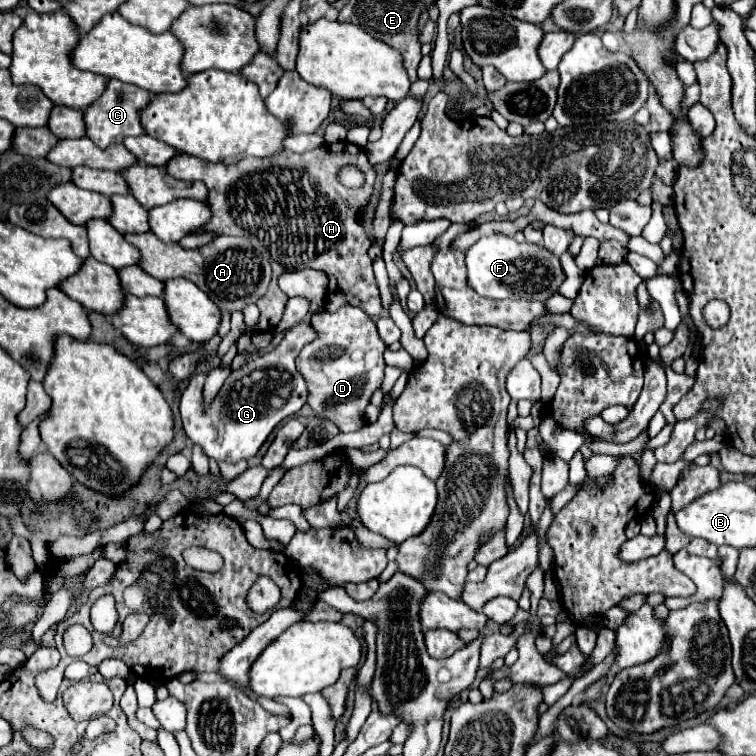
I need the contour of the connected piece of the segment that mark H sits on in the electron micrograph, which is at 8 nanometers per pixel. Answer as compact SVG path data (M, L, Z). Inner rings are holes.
M338 141L338 143L326 143L320 145L314 151L306 153L292 153L292 151L280 151L272 155L270 159L242 159L242 163L236 165L222 165L222 163L208 163L204 159L192 157L192 155L176 155L172 163L166 163L164 167L168 175L180 181L202 181L208 187L208 207L212 207L212 219L208 221L208 227L200 227L200 231L192 233L214 233L214 235L248 235L254 247L264 247L268 251L268 259L272 259L272 281L268 287L268 293L258 299L258 309L260 309L260 319L254 327L254 331L270 331L278 325L284 313L286 305L286 295L278 287L278 277L288 269L298 271L302 267L312 267L326 271L330 277L330 295L326 303L326 311L336 311L338 309L338 293L342 291L344 297L348 297L348 303L360 305L368 315L378 317L382 313L382 303L380 303L380 291L374 281L372 273L372 261L368 257L368 247L370 247L370 237L364 233L362 225L358 223L358 211L366 205L372 185L376 179L376 173L372 165L368 163L366 151L358 145L352 145L348 141ZM354 165L364 173L364 185L358 189L348 189L342 183L336 181L336 173L346 167Z

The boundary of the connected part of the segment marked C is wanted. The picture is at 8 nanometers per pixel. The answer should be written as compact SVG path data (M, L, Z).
M108 79L106 89L98 101L94 101L90 107L84 109L84 125L86 125L86 137L92 139L98 147L108 147L112 143L122 143L128 135L142 135L142 125L138 111L148 105L150 93L136 87L122 83L118 79Z

